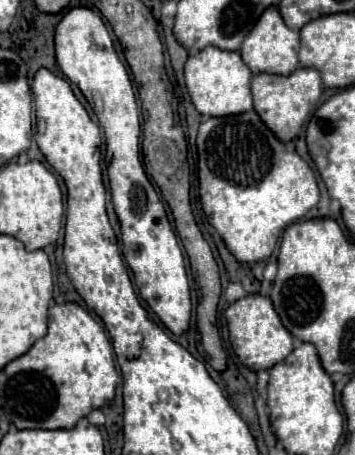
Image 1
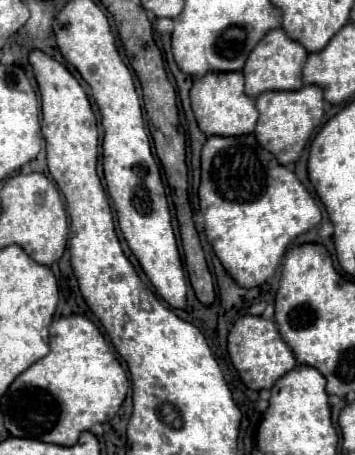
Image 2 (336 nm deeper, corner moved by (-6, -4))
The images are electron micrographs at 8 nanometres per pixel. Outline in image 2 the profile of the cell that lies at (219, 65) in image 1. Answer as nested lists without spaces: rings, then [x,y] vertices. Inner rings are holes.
[[[212,71],[200,79],[194,79],[194,85],[190,89],[190,99],[192,99],[192,111],[196,115],[202,133],[232,137],[254,131],[258,111],[254,99],[244,93],[244,75],[240,71],[228,71],[228,73]]]

